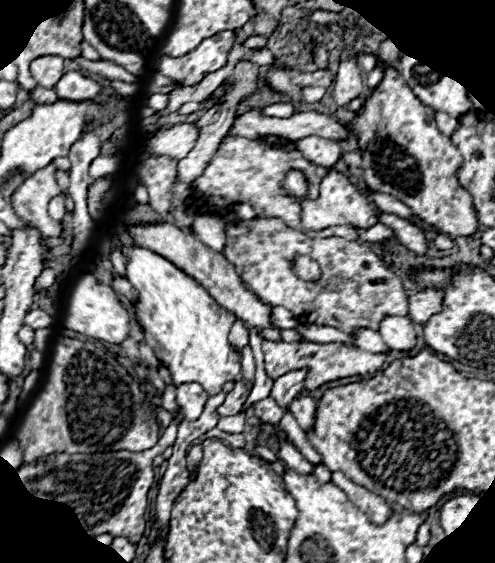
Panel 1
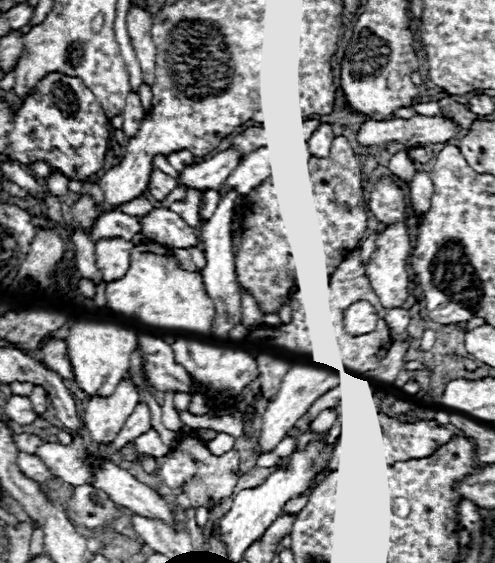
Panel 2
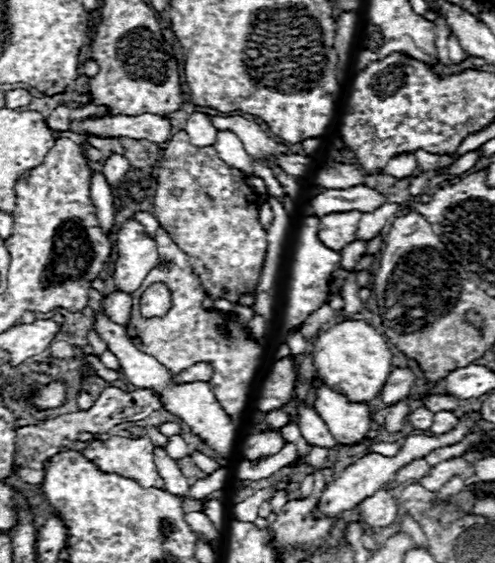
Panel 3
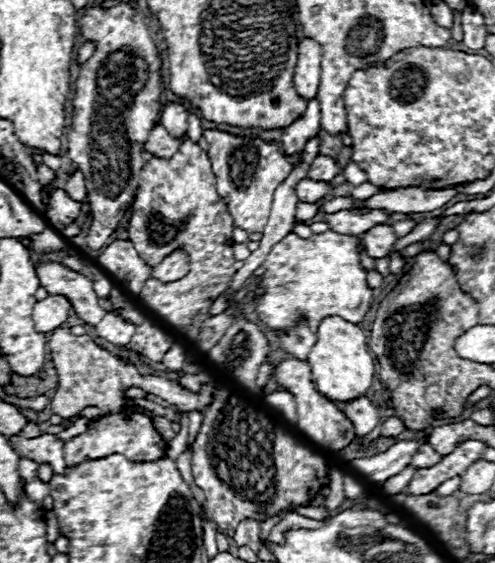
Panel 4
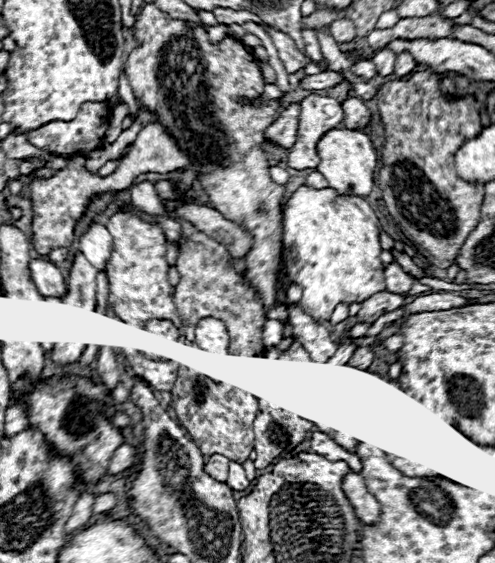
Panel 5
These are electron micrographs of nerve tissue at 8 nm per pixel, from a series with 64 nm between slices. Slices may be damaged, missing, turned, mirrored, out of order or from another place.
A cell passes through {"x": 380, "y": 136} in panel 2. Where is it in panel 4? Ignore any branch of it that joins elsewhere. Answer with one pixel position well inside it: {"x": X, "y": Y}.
{"x": 159, "y": 143}

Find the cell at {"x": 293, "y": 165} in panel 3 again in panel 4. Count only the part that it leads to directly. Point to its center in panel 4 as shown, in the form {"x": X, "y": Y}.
{"x": 308, "y": 191}

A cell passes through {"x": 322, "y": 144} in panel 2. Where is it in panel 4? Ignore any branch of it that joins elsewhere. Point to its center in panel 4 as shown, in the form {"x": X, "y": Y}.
{"x": 174, "y": 118}

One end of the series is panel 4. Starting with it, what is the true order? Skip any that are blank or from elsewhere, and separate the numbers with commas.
4, 5, 1, 3, 2

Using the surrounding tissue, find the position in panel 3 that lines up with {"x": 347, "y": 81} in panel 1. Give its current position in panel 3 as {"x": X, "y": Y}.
{"x": 48, "y": 332}

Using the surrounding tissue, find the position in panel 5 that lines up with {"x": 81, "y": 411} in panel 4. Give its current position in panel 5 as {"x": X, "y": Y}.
{"x": 47, "y": 167}

